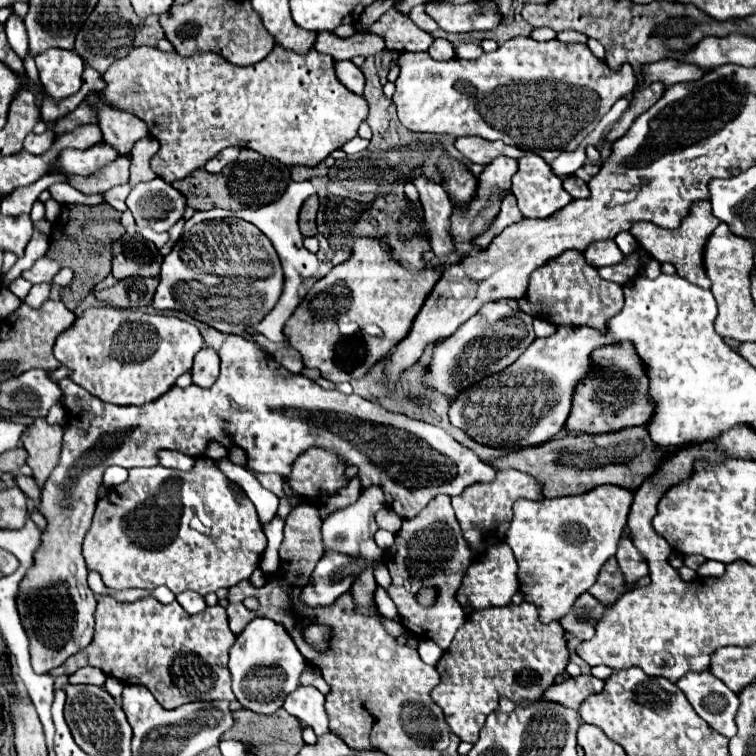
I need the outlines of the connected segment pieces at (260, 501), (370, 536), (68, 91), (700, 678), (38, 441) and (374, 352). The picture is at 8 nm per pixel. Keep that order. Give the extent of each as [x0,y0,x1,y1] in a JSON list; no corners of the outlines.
[[216,456,278,524],[322,486,384,560],[36,48,84,100],[676,672,740,738],[22,418,62,486],[284,238,438,384]]

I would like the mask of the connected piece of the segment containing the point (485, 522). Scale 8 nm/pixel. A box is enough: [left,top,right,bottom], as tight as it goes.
[452,470,542,556]

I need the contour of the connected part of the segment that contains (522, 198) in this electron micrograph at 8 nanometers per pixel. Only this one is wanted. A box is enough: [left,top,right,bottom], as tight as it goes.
[512,152,568,218]

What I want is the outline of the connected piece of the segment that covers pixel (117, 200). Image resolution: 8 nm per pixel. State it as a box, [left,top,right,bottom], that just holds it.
[104,184,130,212]

